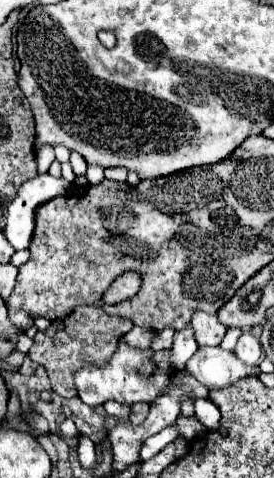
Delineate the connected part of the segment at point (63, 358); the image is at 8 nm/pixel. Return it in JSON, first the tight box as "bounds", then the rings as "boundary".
{"bounds":[28,306,132,398],"boundary":[[[78,306],[64,320],[54,320],[48,330],[38,330],[34,336],[34,346],[28,356],[46,368],[50,374],[50,384],[56,394],[62,398],[72,398],[76,394],[72,372],[84,366],[84,362],[104,364],[116,350],[118,340],[132,328],[128,318],[114,318],[106,314],[99,306]]]}

